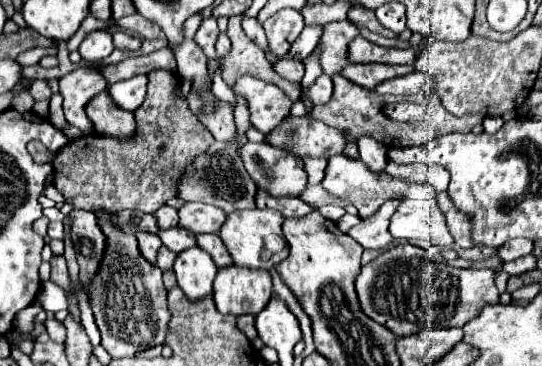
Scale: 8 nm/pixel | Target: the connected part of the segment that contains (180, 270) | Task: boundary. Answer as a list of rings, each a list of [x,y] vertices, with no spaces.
[[[193,247],[179,253],[173,269],[177,275],[177,285],[183,289],[187,299],[197,301],[211,295],[211,285],[213,285],[217,267],[203,249]]]

